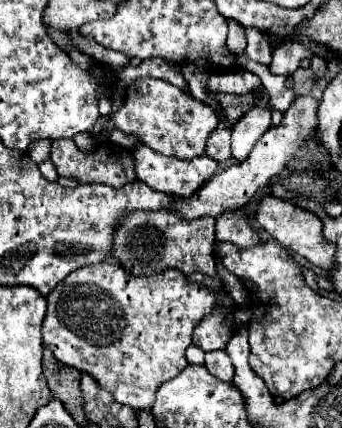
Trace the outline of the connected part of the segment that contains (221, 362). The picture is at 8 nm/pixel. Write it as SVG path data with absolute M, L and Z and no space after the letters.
M225 351L205 353L205 367L211 371L211 375L215 375L221 381L233 379L233 365L231 365L231 359Z

